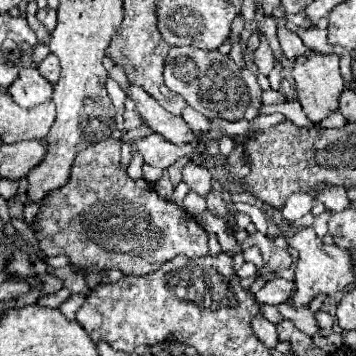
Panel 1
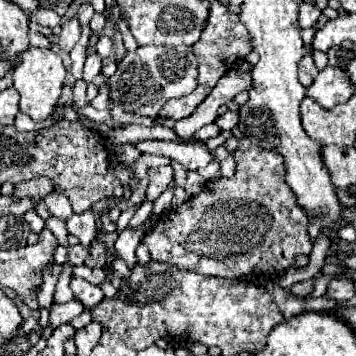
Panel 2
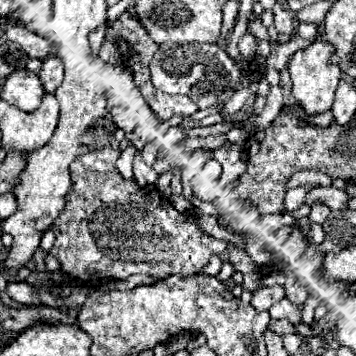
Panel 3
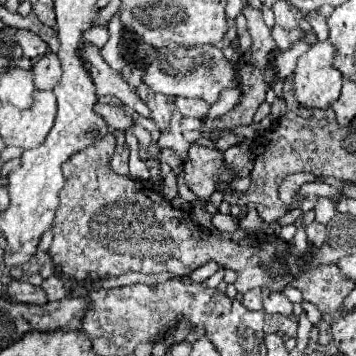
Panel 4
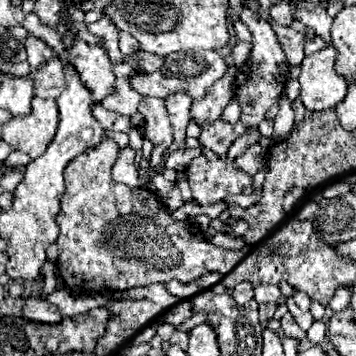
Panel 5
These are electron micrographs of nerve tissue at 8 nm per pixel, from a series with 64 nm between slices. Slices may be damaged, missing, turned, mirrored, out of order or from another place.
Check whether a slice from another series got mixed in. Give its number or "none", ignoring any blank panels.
none

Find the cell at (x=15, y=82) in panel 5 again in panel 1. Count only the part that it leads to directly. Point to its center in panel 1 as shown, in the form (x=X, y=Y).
(x=29, y=90)

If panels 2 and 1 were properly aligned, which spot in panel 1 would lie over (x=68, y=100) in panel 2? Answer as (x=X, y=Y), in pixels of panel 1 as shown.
(x=287, y=100)

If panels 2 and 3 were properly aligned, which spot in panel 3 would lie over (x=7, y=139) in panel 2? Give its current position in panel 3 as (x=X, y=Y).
(x=345, y=136)

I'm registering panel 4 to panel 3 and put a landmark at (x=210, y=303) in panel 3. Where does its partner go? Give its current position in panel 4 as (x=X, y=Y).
(x=207, y=300)

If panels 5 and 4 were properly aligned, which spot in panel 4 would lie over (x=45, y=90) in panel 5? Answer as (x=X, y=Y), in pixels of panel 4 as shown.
(x=41, y=84)

